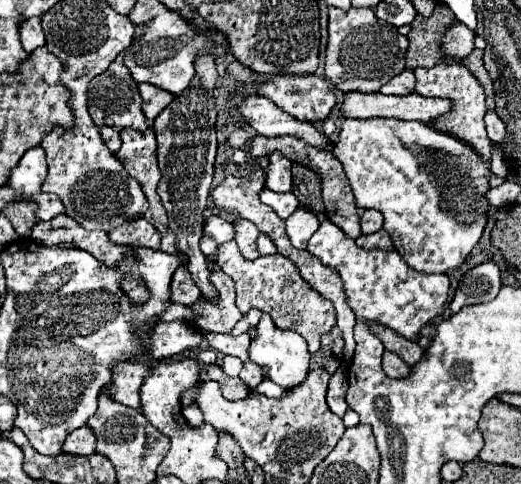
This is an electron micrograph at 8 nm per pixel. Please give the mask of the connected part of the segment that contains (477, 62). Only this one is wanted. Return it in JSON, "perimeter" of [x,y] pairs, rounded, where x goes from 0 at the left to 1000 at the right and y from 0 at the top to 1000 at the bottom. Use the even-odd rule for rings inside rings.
{"perimeter":[[[908,103],[896,120],[893,120],[893,128],[896,128],[896,140],[904,145],[904,153],[919,165],[919,174],[927,178],[927,186],[931,186],[931,198],[935,198],[935,227],[946,227],[946,169],[942,169],[942,161],[939,161],[939,153],[935,153],[935,145],[931,145],[931,136],[927,136],[927,107],[923,103]]]}

